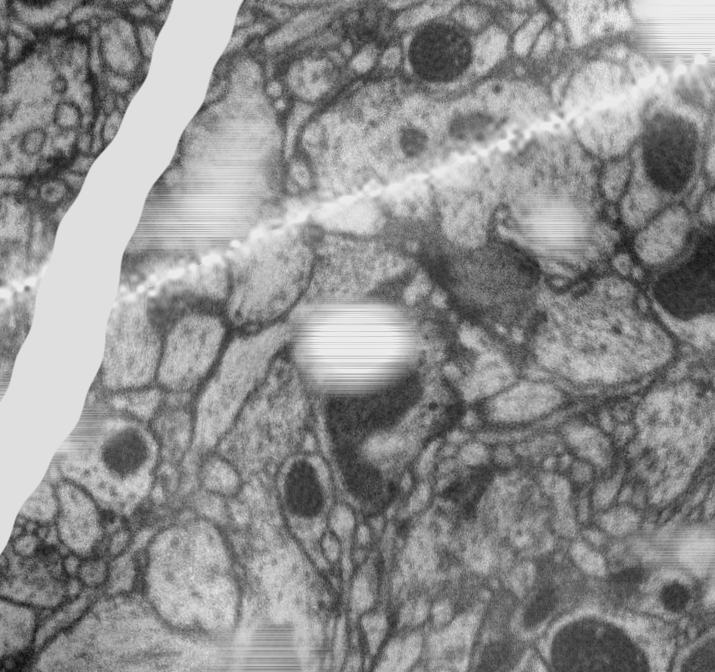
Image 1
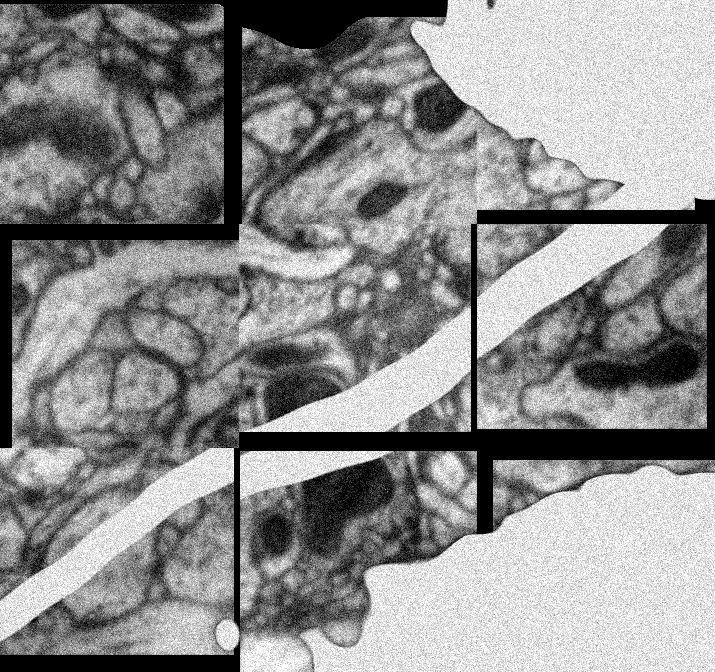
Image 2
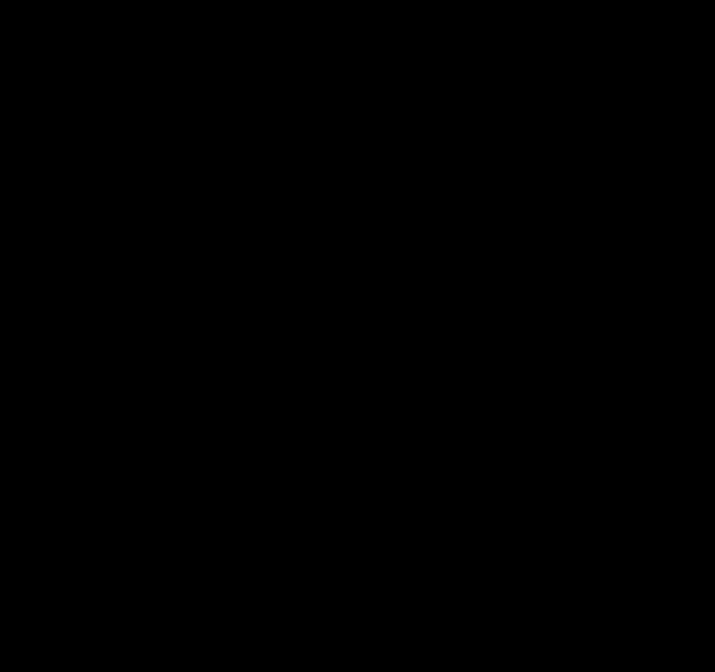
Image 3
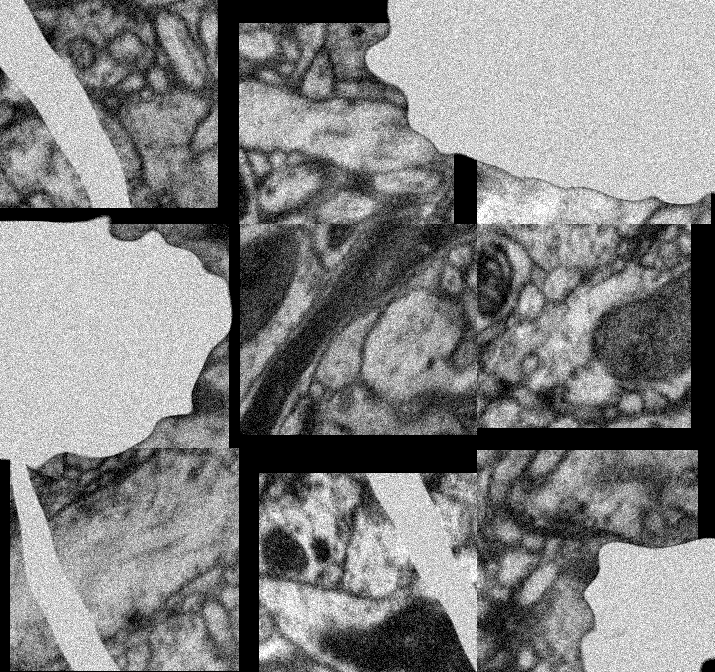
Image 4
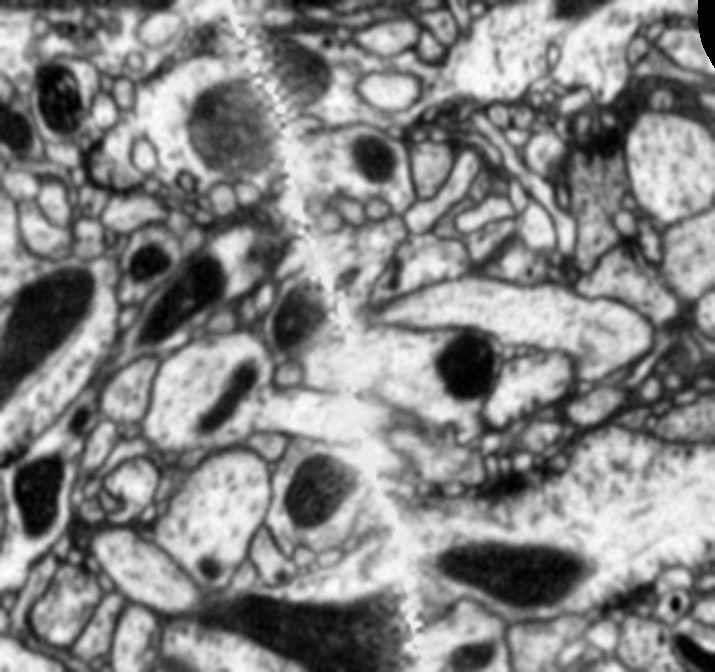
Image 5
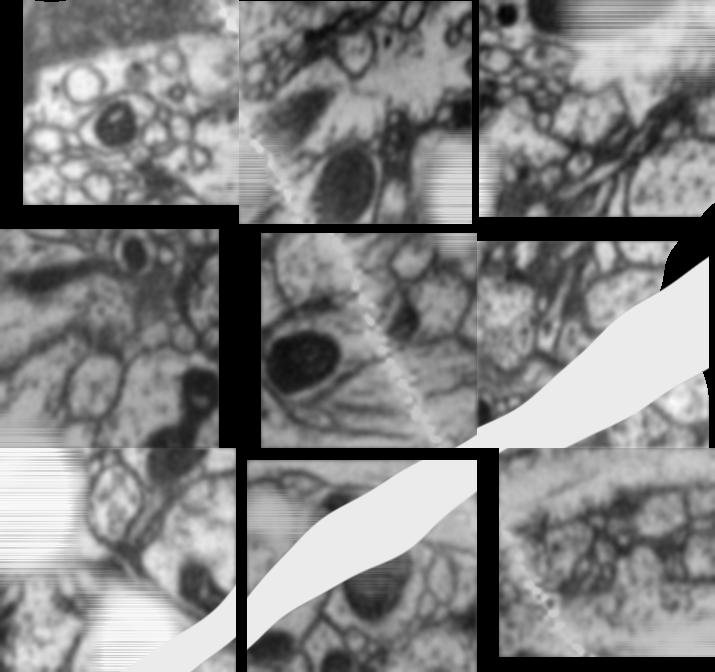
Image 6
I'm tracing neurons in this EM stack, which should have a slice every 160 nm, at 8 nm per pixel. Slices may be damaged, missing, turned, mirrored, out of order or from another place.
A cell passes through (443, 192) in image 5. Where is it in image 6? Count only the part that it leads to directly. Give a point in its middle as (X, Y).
(413, 259)

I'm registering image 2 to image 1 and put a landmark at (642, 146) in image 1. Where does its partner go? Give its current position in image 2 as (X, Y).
(582, 184)

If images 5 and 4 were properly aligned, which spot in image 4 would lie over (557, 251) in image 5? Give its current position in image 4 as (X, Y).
(313, 54)

